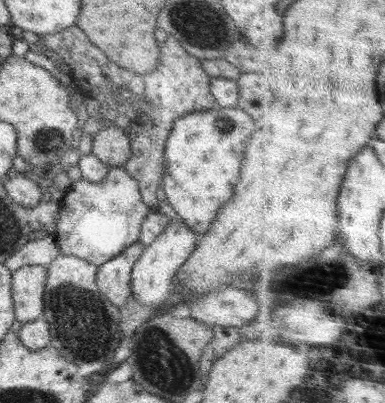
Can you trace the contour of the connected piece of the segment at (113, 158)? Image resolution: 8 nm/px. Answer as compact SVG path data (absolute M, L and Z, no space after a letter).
M106 122L106 127L92 137L92 153L108 168L124 166L131 155L129 135L117 125Z

